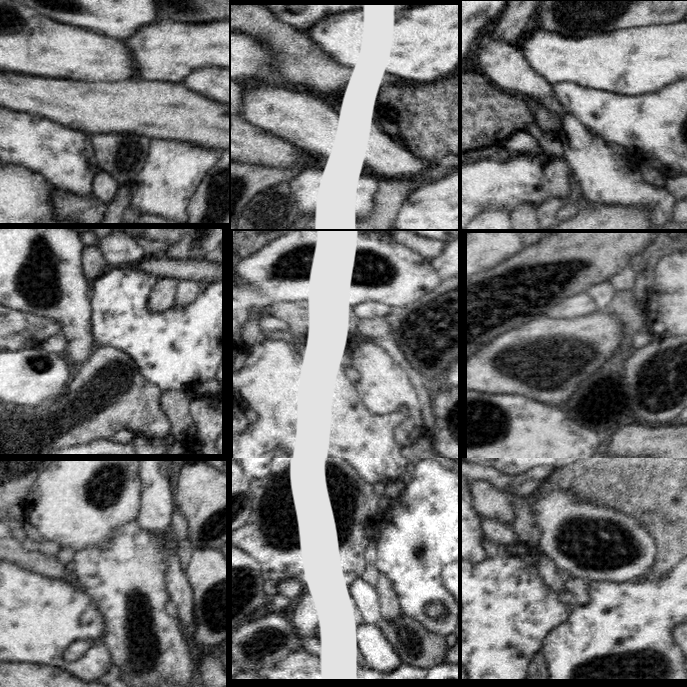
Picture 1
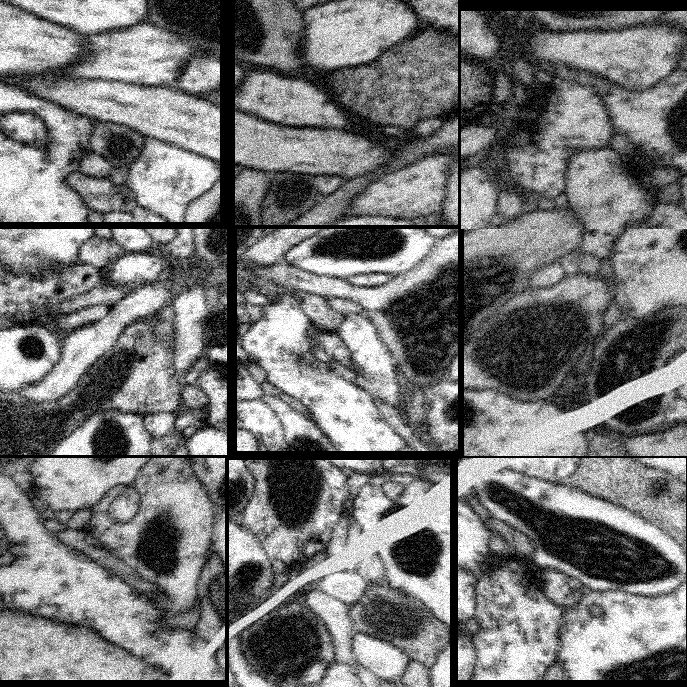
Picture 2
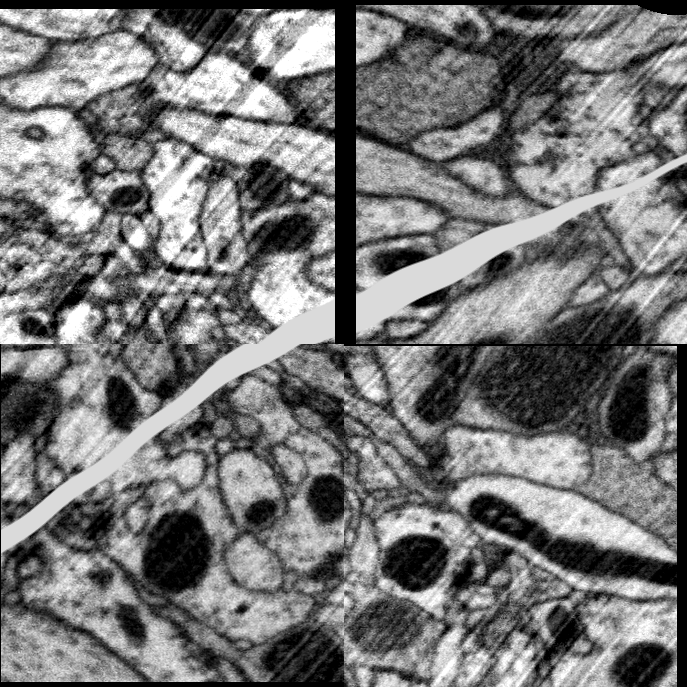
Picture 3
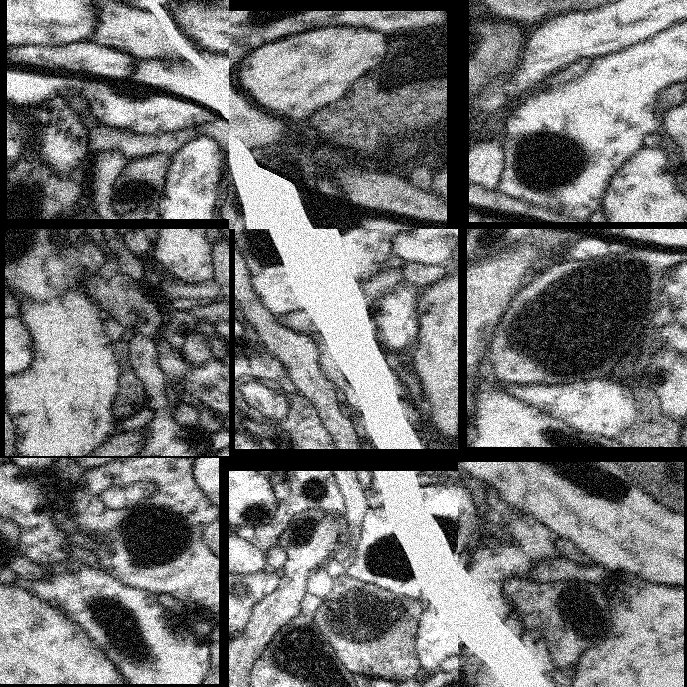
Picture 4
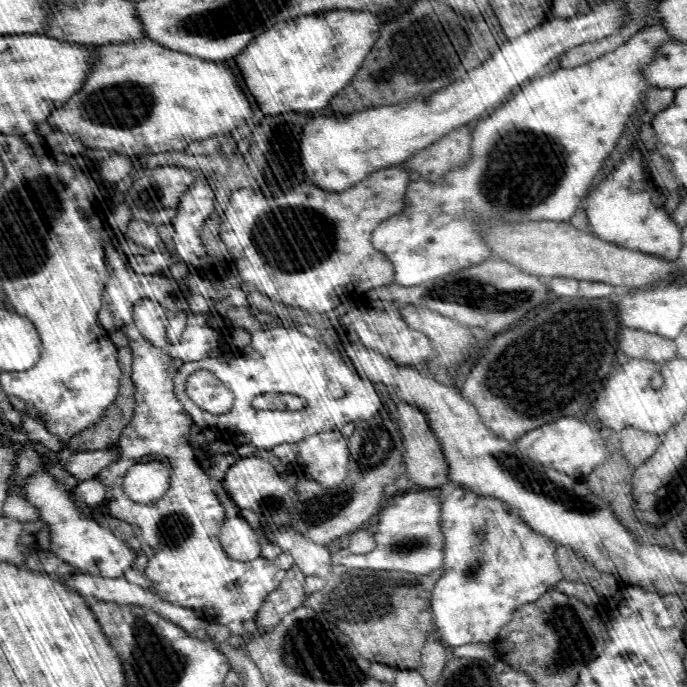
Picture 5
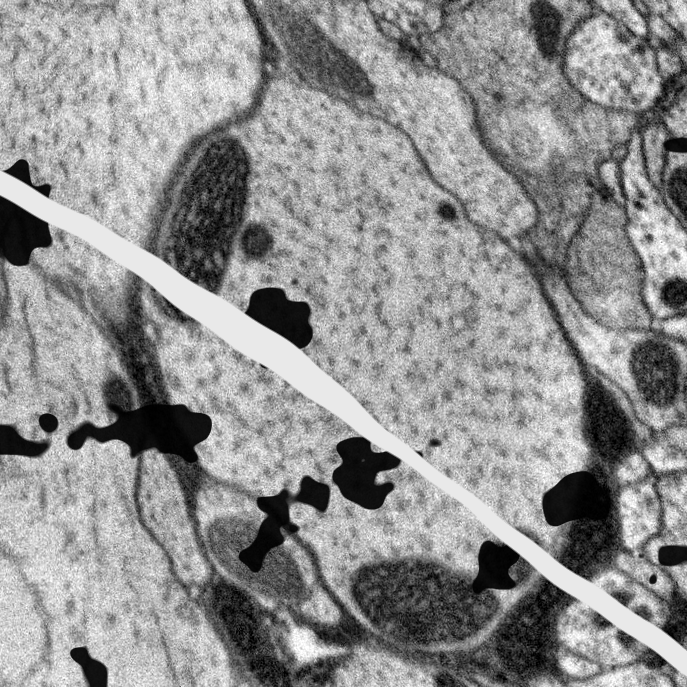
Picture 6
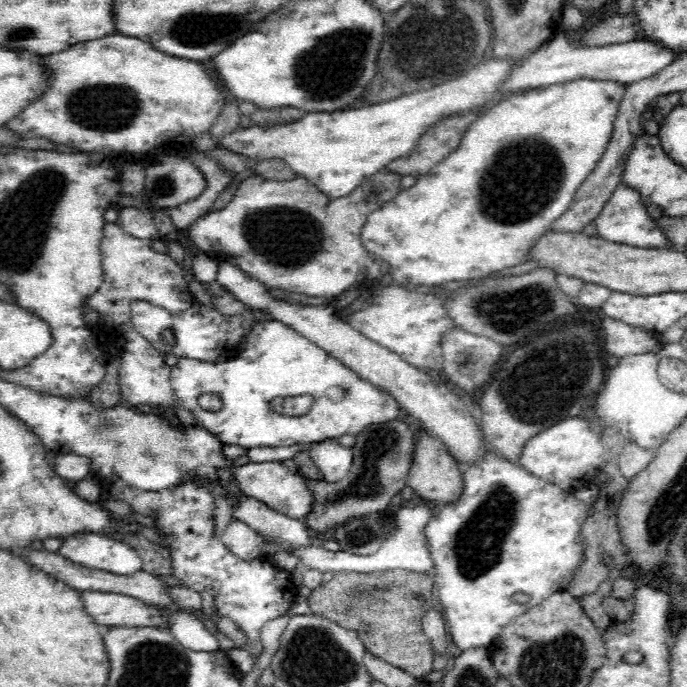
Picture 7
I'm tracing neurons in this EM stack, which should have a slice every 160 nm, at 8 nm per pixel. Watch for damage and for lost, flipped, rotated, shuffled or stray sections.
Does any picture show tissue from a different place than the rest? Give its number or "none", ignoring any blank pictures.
6

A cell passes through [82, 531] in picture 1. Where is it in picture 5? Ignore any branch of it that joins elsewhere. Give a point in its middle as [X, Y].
[39, 240]

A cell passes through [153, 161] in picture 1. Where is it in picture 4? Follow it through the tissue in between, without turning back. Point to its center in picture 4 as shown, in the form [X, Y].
[189, 201]

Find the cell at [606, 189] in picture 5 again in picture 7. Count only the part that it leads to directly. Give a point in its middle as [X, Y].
[624, 219]

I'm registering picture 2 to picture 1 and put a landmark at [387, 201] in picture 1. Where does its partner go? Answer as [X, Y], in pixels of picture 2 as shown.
[371, 177]

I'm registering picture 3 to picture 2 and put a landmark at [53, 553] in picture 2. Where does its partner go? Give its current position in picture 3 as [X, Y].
[62, 563]

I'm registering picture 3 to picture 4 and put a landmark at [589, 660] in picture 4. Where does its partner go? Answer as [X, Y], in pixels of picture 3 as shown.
[572, 678]

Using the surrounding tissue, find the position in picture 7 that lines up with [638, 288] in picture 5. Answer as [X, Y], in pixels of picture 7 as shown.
[638, 288]

